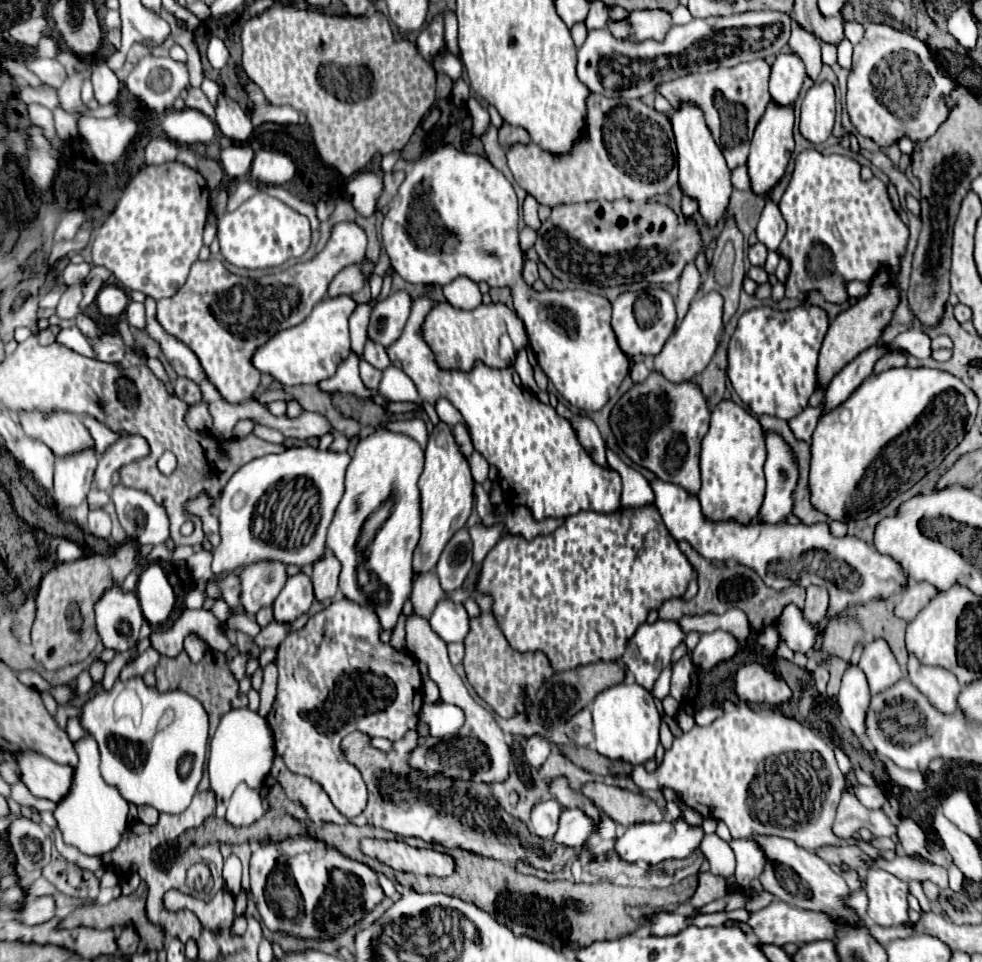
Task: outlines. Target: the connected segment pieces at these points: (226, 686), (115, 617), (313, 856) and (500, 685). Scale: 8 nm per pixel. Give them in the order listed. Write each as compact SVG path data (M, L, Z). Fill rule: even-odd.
M206 650L202 662L194 664L188 654L182 654L178 658L166 658L162 656L158 666L156 666L156 680L158 680L158 688L160 692L170 692L170 690L182 690L194 698L198 698L202 702L202 706L206 708L208 716L210 716L210 730L214 732L220 718L232 710L232 702L236 702L236 708L248 706L248 696L240 692L238 688L238 680L234 678L232 670L230 670L230 660L226 658L226 654L216 652L216 650Z
M114 582L112 588L96 600L94 614L96 630L104 648L124 652L138 640L140 626L144 622L140 602L136 594L126 592L122 584Z
M308 834L258 846L250 858L250 892L272 932L282 930L300 938L334 938L384 898L372 868Z
M482 612L478 618L470 620L470 632L464 638L464 646L464 668L468 682L476 688L478 696L504 718L514 716L516 704L530 688L540 688L542 682L552 676L552 666L548 666L548 658L544 654L520 654L510 648L492 612Z

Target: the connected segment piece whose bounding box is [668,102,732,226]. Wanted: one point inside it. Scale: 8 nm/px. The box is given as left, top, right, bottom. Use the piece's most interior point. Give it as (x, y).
(704, 175)

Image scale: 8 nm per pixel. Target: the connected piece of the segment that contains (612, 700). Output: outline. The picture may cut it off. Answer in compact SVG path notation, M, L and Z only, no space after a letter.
M622 682L602 690L590 704L594 718L594 738L596 750L612 760L624 760L634 766L654 758L658 746L658 728L660 714L654 704L654 698L646 688L636 682Z

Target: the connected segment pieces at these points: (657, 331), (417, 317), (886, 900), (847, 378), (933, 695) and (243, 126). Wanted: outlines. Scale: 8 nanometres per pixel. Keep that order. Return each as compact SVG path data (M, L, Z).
M650 288L646 292L624 292L612 304L612 328L618 344L626 356L656 356L670 338L676 324L674 298L664 288Z
M430 296L414 300L412 314L400 338L388 346L388 356L392 362L400 360L404 364L404 372L414 380L422 400L434 404L438 398L448 398L460 410L474 448L500 472L498 480L506 506L526 506L534 520L568 518L582 510L600 514L616 512L622 492L620 474L592 460L570 420L558 416L550 404L542 404L522 386L511 384L513 366L494 369L484 362L474 362L470 372L440 368L432 348L422 338L424 318L434 306L436 302Z
M868 870L866 878L866 896L868 896L868 918L876 922L878 926L890 928L890 926L902 926L908 924L908 882L892 876L890 872L884 870Z
M876 344L874 348L868 348L866 352L858 354L850 364L846 364L828 384L826 398L824 398L824 414L832 412L836 406L846 402L850 394L872 374L874 360L878 360L878 356L886 352L888 348L882 348L880 344Z
M910 654L908 656L908 676L912 684L940 710L954 712L958 708L956 698L960 692L960 682L956 676L944 668L924 668L922 662Z
M220 94L216 100L216 124L224 136L236 142L246 142L254 130L246 112L226 94Z

